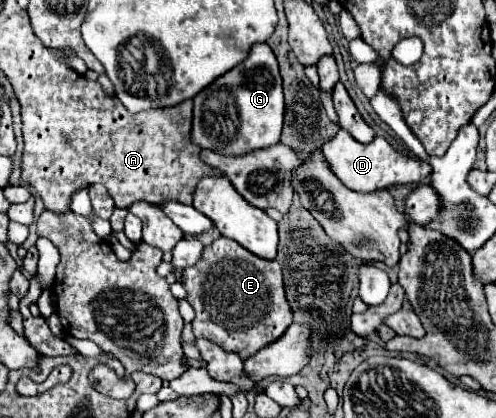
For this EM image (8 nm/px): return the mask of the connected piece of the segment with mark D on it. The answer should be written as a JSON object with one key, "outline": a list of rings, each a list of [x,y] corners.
{"outline":[[[338,130],[336,136],[332,136],[328,142],[322,144],[322,154],[328,160],[332,172],[352,190],[358,192],[370,192],[378,188],[388,188],[392,184],[418,184],[424,180],[432,170],[430,164],[424,160],[414,160],[410,156],[402,156],[396,152],[382,136],[374,136],[370,144],[362,144],[354,140],[346,130]]]}

